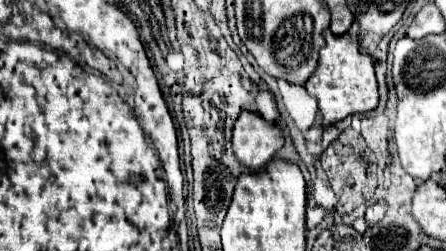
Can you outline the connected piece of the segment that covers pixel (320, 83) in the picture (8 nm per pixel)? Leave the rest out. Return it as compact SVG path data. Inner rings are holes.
M356 22L342 36L334 36L330 30L324 30L326 46L320 48L318 66L304 84L306 92L318 100L324 128L332 126L338 120L344 120L350 114L368 112L378 106L378 84L376 84L376 76L374 76L374 62L368 54L362 54L358 50L356 36L358 36Z

